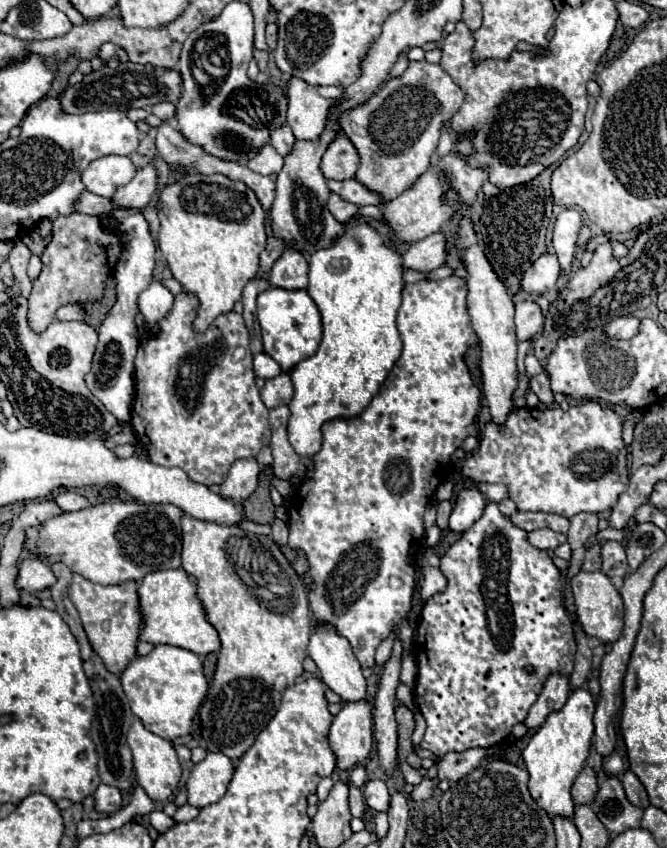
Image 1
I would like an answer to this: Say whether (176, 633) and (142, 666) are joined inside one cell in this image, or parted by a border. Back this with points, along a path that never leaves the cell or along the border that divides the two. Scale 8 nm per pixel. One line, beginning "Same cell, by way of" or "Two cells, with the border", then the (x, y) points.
Two cells, with the border (155, 647), (161, 645), (177, 646), (203, 658)

